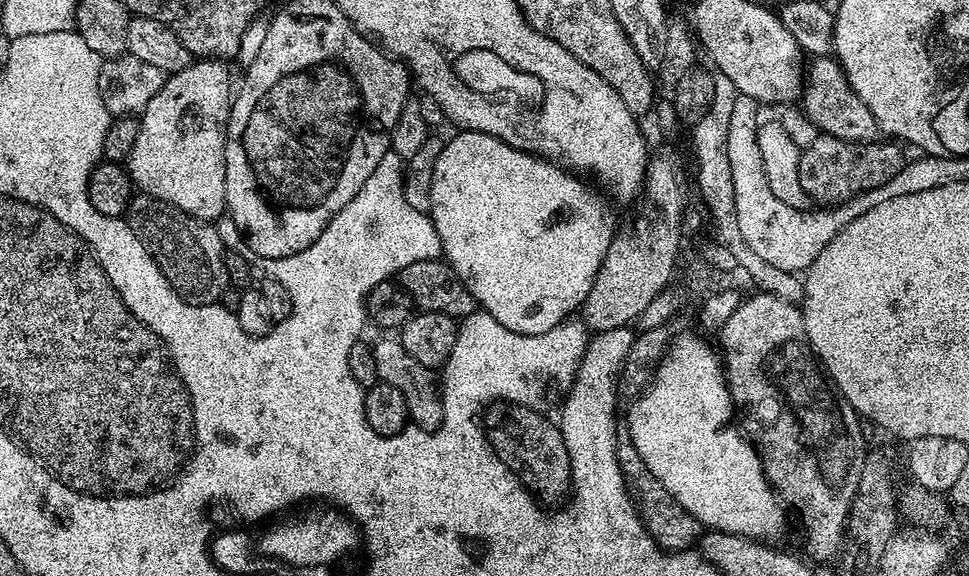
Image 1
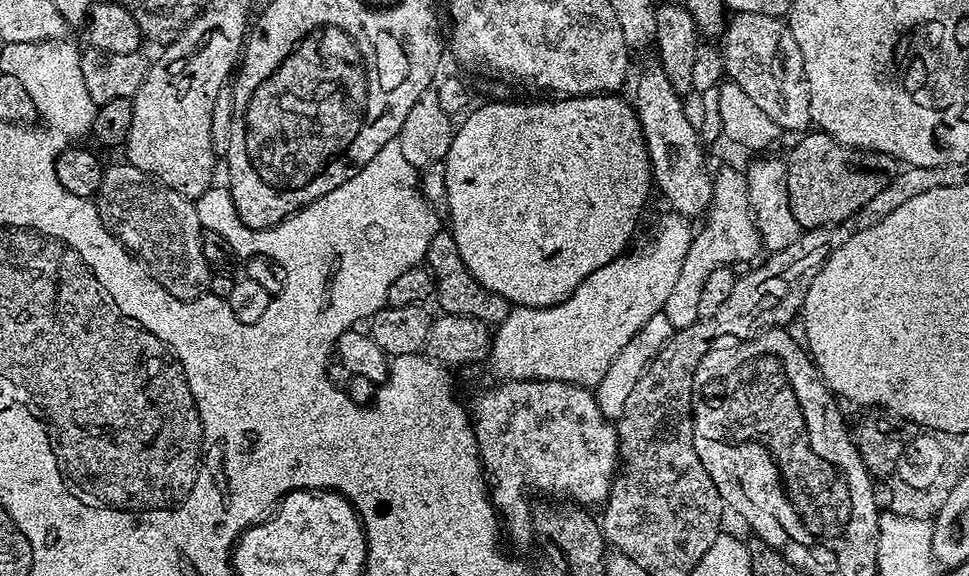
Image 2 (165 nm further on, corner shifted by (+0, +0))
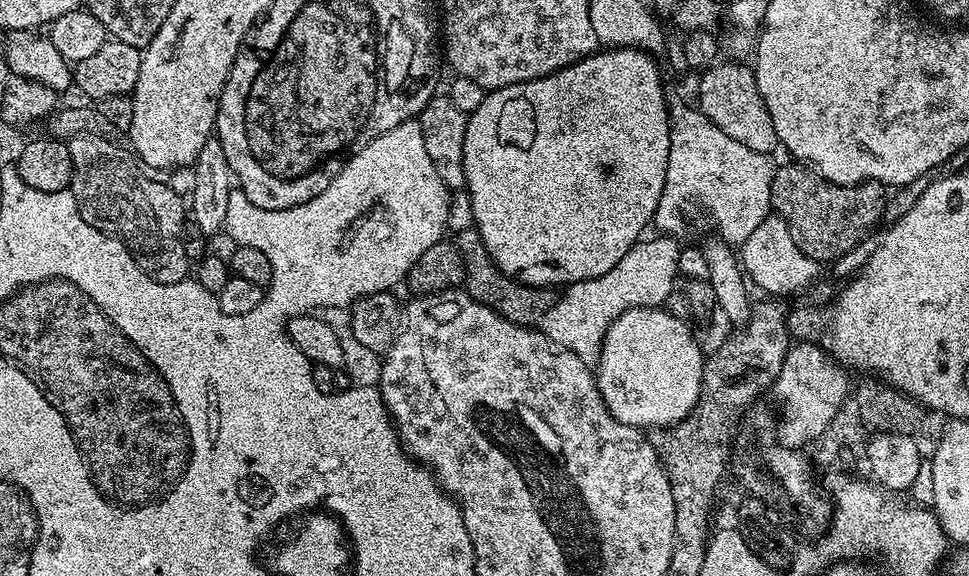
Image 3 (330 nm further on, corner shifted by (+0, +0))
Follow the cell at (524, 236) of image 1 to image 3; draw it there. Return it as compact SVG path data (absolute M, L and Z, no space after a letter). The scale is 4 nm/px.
M640 48L597 50L548 76L489 91L482 106L478 106L475 114L468 116L464 143L464 178L466 190L470 194L470 206L474 206L474 226L490 258L506 275L515 276L518 282L535 288L552 288L556 284L567 286L587 278L598 278L616 267L622 261L622 256L645 235L644 227L653 223L662 186L666 186L666 166L670 158L668 96L664 92L660 68L652 60L655 59Z

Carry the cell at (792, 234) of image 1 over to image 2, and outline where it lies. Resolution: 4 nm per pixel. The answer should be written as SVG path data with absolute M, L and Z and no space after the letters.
M724 168L715 173L712 181L712 201L708 204L704 229L697 231L690 242L682 272L664 306L666 318L670 318L673 330L679 330L701 319L700 303L704 300L704 283L716 272L719 264L740 264L743 260L755 261L762 252L760 232L752 216L748 197L748 178L736 168Z

